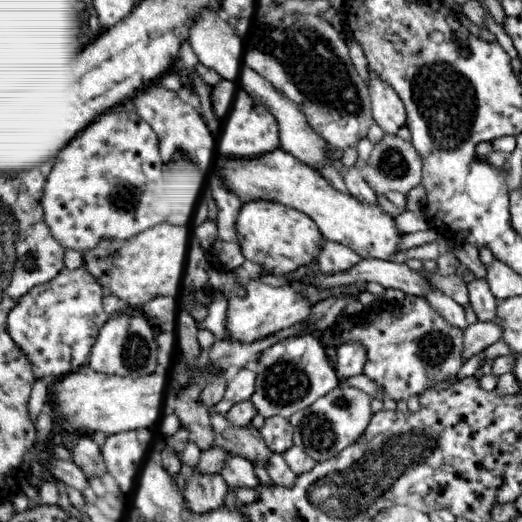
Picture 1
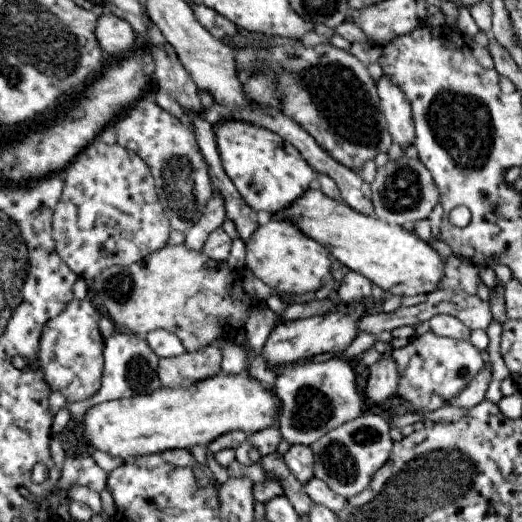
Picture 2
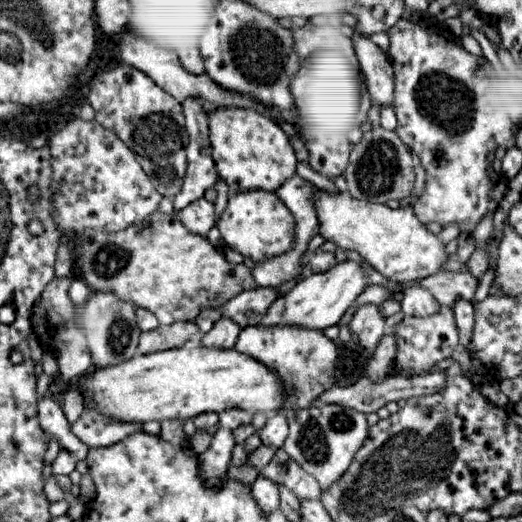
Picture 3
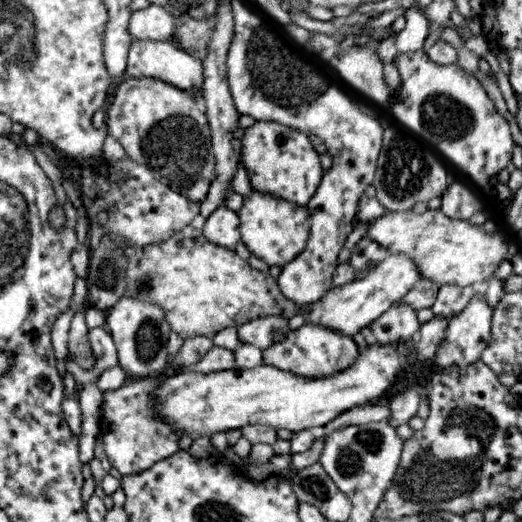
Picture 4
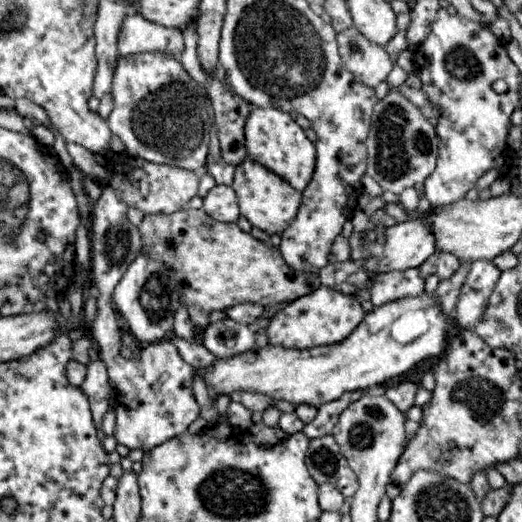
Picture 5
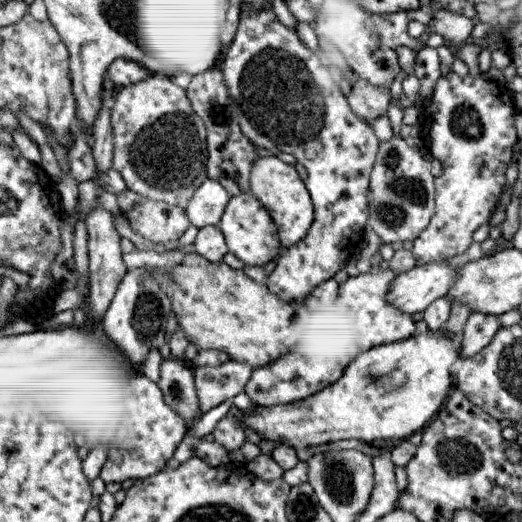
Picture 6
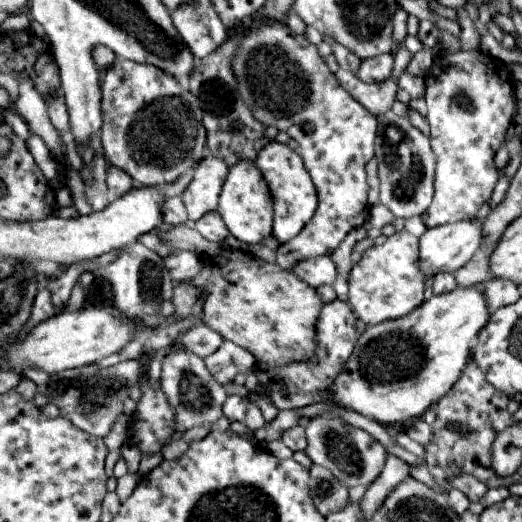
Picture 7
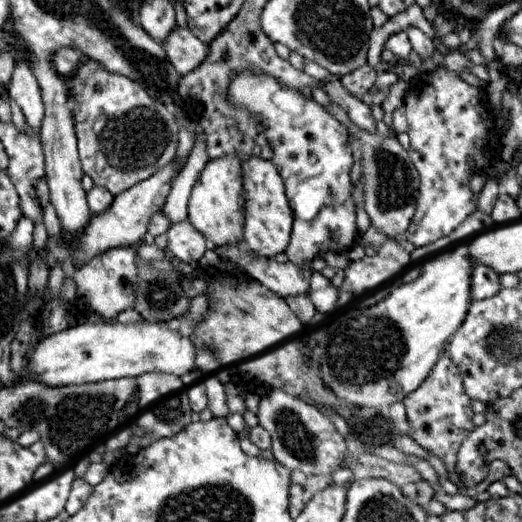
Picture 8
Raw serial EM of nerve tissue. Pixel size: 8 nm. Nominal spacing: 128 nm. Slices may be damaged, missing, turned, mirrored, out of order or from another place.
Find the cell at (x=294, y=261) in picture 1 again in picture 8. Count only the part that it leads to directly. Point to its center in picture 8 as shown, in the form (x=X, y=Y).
(x=216, y=206)

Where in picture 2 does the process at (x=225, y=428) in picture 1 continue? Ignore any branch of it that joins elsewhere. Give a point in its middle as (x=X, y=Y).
(x=274, y=465)

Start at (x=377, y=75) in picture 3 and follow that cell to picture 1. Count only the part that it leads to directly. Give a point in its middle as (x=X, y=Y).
(x=389, y=112)

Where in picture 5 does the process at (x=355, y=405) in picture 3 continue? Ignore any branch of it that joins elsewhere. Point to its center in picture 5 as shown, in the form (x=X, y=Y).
(x=327, y=415)

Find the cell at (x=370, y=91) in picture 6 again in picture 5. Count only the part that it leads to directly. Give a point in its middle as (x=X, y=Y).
(x=368, y=62)

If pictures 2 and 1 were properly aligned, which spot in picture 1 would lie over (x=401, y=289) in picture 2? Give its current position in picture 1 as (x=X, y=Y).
(x=383, y=258)

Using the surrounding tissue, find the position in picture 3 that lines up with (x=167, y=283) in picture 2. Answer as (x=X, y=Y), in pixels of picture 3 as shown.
(x=147, y=258)

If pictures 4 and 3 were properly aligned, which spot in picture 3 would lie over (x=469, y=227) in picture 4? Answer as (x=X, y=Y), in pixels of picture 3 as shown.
(x=435, y=226)

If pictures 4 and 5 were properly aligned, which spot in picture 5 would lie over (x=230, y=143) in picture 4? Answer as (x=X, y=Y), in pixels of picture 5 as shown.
(x=225, y=126)

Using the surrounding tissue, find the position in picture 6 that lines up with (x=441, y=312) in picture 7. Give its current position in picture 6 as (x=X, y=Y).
(x=436, y=336)

